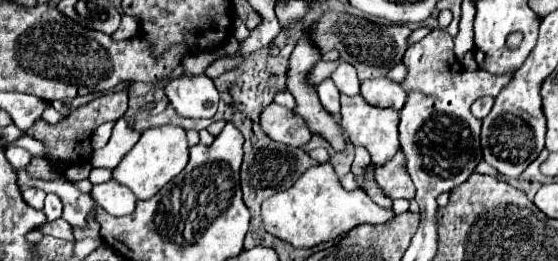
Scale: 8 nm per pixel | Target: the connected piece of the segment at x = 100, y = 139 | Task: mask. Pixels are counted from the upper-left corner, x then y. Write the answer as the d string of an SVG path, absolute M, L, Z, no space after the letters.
M106 122L100 125L92 134L92 146L94 150L103 148L109 141L114 122Z

